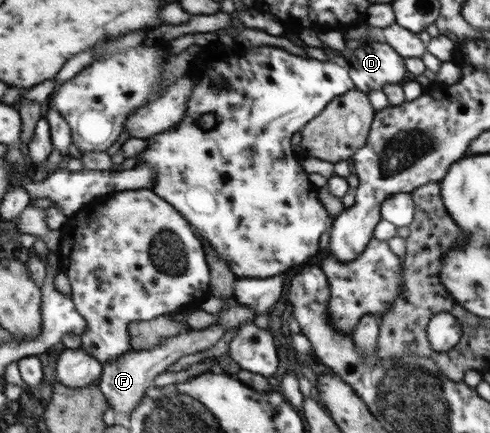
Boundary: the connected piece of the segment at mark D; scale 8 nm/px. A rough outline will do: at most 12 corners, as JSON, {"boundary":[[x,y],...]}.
{"boundary":[[368,40],[348,53],[356,91],[400,84],[402,57]]}

